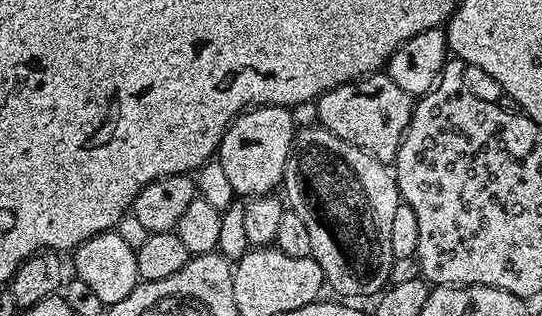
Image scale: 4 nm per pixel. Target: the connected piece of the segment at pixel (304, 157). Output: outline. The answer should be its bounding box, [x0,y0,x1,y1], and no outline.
[281,125,401,297]

